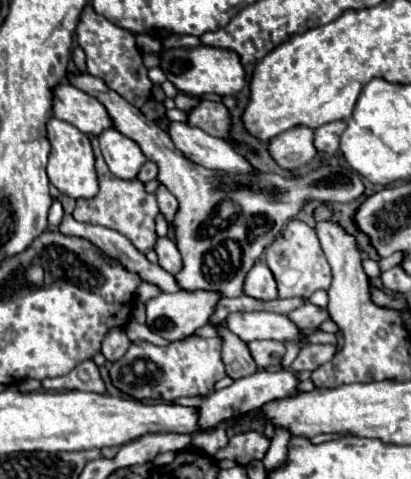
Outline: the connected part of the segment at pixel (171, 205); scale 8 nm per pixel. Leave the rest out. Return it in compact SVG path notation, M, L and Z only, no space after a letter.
M161 185L155 195L157 195L157 201L159 201L161 215L163 215L165 221L171 225L171 223L173 223L173 217L177 215L177 199L165 189L165 185Z

